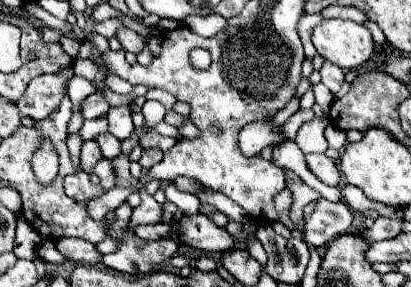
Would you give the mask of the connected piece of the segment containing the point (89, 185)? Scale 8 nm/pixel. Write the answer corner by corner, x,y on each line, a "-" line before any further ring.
78,171
74,175
64,177
64,189
66,189
66,195
72,197
74,201
90,201
90,199
98,199
104,195
102,185
92,183
86,171

